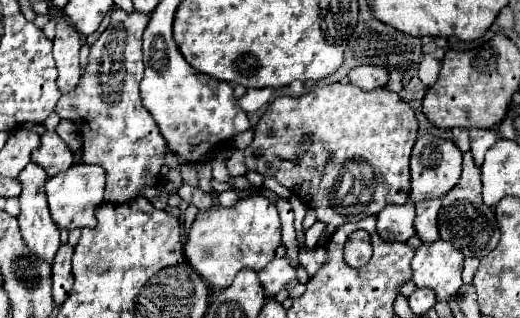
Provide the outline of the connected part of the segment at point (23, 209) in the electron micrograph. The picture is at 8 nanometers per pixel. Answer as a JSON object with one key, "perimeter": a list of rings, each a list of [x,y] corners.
{"perimeter":[[[30,163],[30,165],[26,165],[22,169],[22,173],[18,175],[18,181],[22,183],[18,221],[20,221],[20,231],[22,231],[22,237],[24,237],[24,243],[26,243],[28,251],[32,255],[36,255],[38,259],[42,259],[44,263],[52,265],[54,263],[54,255],[56,255],[56,251],[60,247],[60,231],[58,231],[58,227],[54,227],[54,223],[50,219],[50,211],[46,207],[46,193],[42,191],[46,179],[48,179],[48,175],[36,163]]]}

